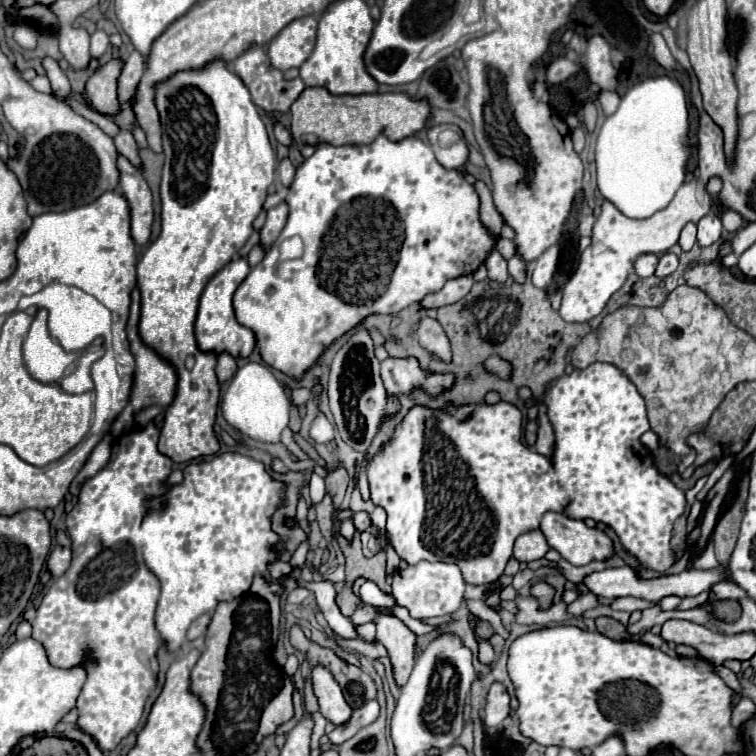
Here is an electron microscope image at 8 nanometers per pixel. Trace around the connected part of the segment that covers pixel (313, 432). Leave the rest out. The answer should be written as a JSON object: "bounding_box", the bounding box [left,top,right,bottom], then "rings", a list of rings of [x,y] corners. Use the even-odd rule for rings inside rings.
{"bounding_box":[309,414,333,444],"rings":[[[317,414],[315,420],[311,422],[311,430],[309,430],[309,436],[319,442],[319,444],[327,444],[333,440],[333,426],[331,422],[325,418],[325,414]]]}

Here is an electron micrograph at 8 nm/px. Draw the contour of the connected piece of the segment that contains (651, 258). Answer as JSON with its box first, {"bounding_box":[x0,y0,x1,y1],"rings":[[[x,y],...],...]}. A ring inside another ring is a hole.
{"bounding_box":[635,254,659,278],"rings":[[[655,254],[639,256],[639,258],[637,258],[637,264],[635,264],[635,272],[637,272],[641,278],[653,276],[653,274],[655,274],[655,268],[657,268],[657,262],[659,262],[659,256],[655,256]]]}

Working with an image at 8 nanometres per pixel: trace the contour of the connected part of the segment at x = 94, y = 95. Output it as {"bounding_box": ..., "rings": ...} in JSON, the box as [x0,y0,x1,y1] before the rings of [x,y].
{"bounding_box":[85,60,121,114],"rings":[[[111,60],[105,66],[101,66],[85,86],[89,104],[101,114],[109,114],[113,112],[113,108],[117,108],[117,88],[113,88],[113,80],[117,80],[117,72],[121,72],[121,62]]]}

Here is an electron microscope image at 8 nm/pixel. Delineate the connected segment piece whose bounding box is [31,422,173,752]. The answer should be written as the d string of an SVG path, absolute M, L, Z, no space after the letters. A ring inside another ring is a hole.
M147 424L143 430L137 430L121 440L115 440L113 446L111 446L111 458L109 458L109 464L97 472L93 478L85 480L85 484L81 486L81 492L79 492L79 498L77 498L77 504L73 506L73 510L67 514L67 532L71 536L71 550L73 550L73 560L71 560L71 566L67 568L67 572L57 578L51 588L47 590L47 594L43 596L39 608L37 608L37 616L35 620L31 622L33 626L33 638L39 640L47 652L47 658L53 666L57 668L75 668L75 666L83 666L87 670L87 680L83 684L83 690L77 698L77 710L79 710L79 718L77 718L77 728L85 734L89 734L95 744L103 750L103 752L111 752L119 746L119 742L129 736L131 732L137 730L139 722L141 722L141 716L143 716L143 710L145 710L145 702L147 698L151 696L151 692L155 690L157 686L157 672L159 672L159 662L157 662L157 650L161 648L161 636L155 628L155 606L157 606L157 600L159 600L159 580L157 576L145 566L143 562L143 554L141 554L141 548L137 548L137 532L139 532L139 526L141 526L141 516L145 512L145 498L149 496L159 496L161 492L165 492L165 480L167 476L171 474L171 464L173 460L163 456L159 450L157 450L157 440L159 440L159 430L155 428L155 424Z

